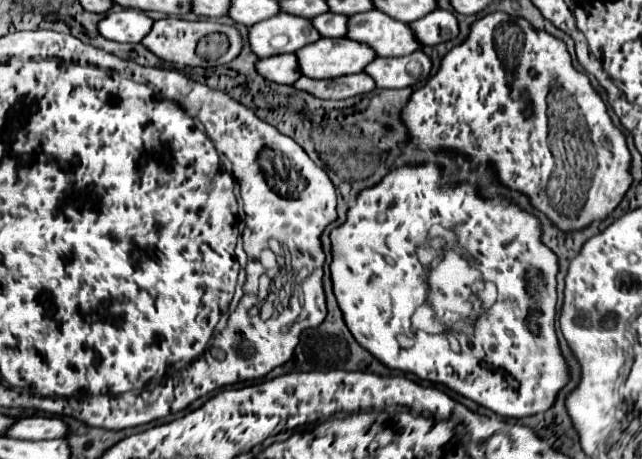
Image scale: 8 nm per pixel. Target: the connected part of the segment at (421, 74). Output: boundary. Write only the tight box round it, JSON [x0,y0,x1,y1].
[365,51,431,89]

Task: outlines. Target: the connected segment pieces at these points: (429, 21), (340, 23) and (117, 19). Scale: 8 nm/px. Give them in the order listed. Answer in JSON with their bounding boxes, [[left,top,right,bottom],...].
[[411,9,459,45],[313,13,349,37],[99,9,153,43]]

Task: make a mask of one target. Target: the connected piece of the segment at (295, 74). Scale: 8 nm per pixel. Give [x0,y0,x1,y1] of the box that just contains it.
[257,55,301,85]

